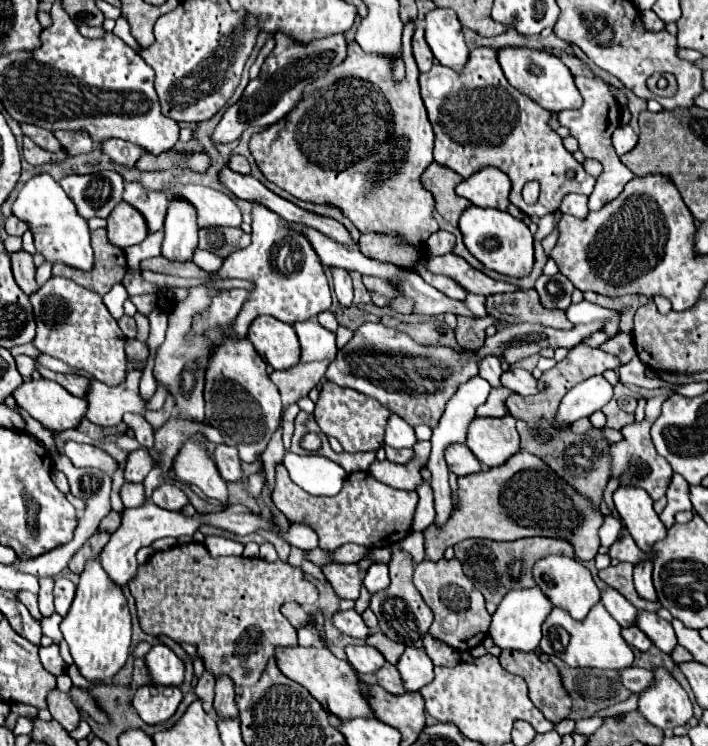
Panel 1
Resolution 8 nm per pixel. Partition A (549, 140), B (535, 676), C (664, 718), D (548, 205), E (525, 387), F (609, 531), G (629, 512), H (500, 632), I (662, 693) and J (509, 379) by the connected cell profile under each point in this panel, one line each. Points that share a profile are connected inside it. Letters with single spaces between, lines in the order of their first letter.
A D
B
C I
E J
F
G
H

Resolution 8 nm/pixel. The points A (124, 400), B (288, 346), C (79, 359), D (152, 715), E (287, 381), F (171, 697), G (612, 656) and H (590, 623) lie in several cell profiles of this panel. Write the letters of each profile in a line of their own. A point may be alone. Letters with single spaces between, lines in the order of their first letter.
A
B
C
D F
E
G H

